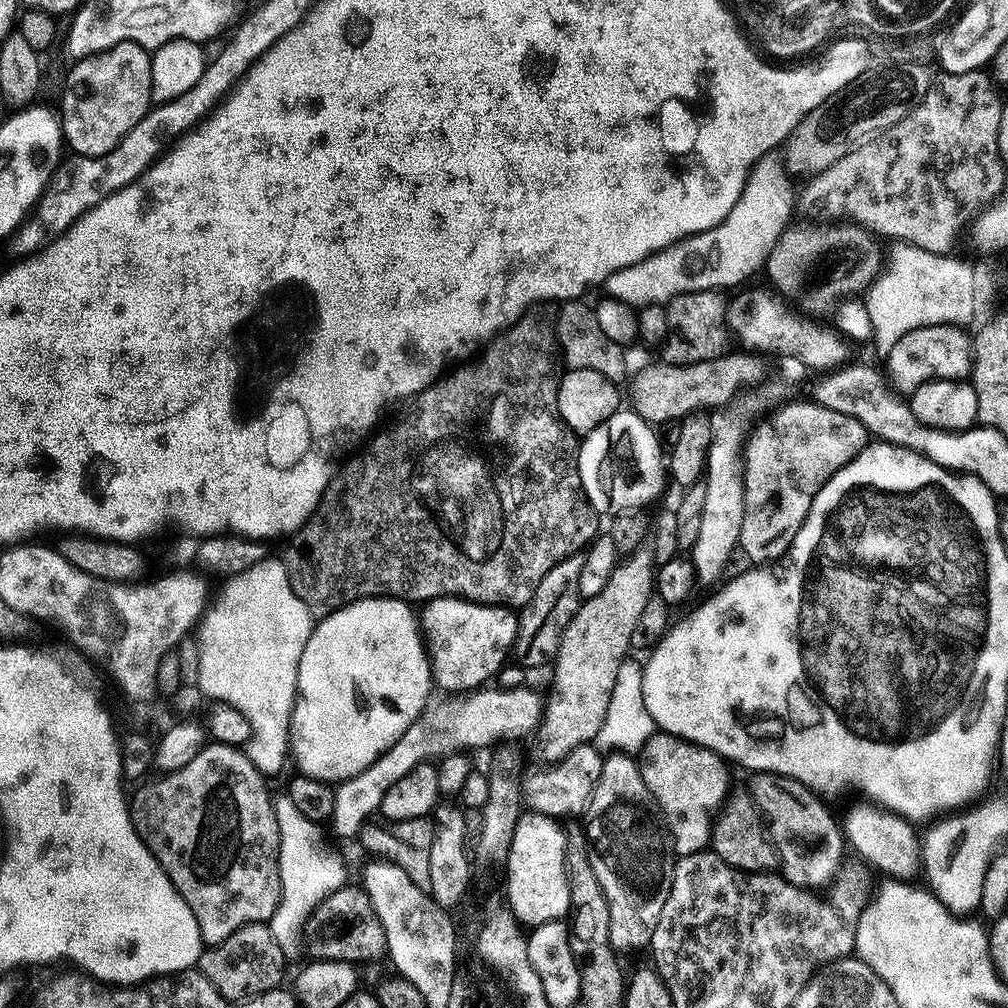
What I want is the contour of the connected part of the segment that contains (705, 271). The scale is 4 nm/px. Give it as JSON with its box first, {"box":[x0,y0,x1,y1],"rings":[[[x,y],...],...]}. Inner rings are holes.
{"box":[602,153,796,306],"rings":[[[766,153],[752,165],[739,200],[731,206],[730,212],[716,226],[705,232],[698,232],[693,236],[675,240],[672,244],[659,248],[657,252],[652,253],[642,262],[638,262],[634,266],[626,266],[622,270],[610,274],[610,278],[602,285],[603,291],[608,291],[605,293],[613,300],[621,300],[633,306],[667,305],[668,301],[687,292],[729,290],[728,288],[735,289],[737,286],[743,285],[748,282],[743,282],[743,280],[750,279],[759,268],[761,271],[767,265],[768,256],[774,250],[778,238],[784,233],[784,229],[789,227],[788,218],[796,204],[796,188],[795,186],[793,188],[790,179],[792,179],[791,175],[783,159],[777,153]]]}

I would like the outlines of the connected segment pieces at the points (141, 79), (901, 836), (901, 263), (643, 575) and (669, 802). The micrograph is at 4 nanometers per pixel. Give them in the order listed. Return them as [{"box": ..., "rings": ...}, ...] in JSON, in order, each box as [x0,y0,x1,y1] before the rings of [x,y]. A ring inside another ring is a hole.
[{"box":[58,42,153,156],"rings":[[[118,42],[118,46],[110,46],[93,56],[84,56],[82,59],[75,61],[71,66],[73,68],[69,70],[68,77],[64,80],[64,93],[60,96],[60,108],[58,107],[58,119],[60,121],[63,143],[67,147],[69,144],[72,147],[71,151],[77,156],[105,156],[110,150],[114,150],[114,146],[118,146],[118,142],[122,142],[122,138],[126,133],[134,130],[134,126],[138,126],[138,122],[142,122],[142,118],[147,114],[148,109],[153,107],[152,57],[149,49],[143,48],[141,44],[135,44],[134,42]]]},{"box":[842,802,922,882],"rings":[[[862,802],[845,820],[842,820],[842,831],[846,844],[868,863],[873,864],[880,872],[896,882],[912,882],[922,872],[922,840],[911,828],[905,817],[897,816],[870,802]]]},{"box":[866,246,973,354],"rings":[[[922,246],[908,247],[908,252],[892,256],[892,264],[883,261],[876,279],[867,285],[866,303],[870,314],[872,340],[887,354],[910,330],[939,324],[971,325],[973,275],[971,263],[955,260],[955,255],[922,250]]]},{"box":[534,546,656,765],"rings":[[[641,546],[617,563],[616,569],[610,574],[610,582],[606,582],[606,586],[602,586],[602,591],[598,594],[587,597],[566,626],[556,651],[554,667],[551,669],[552,689],[549,690],[548,696],[546,692],[546,703],[543,705],[538,731],[534,736],[536,752],[544,759],[545,765],[557,764],[562,758],[566,758],[566,754],[570,754],[570,750],[593,743],[603,719],[606,718],[618,668],[622,666],[632,648],[634,626],[638,626],[638,618],[642,618],[646,602],[650,602],[654,595],[655,579],[656,568],[651,551]]]},{"box":[638,730,730,857],"rings":[[[656,730],[640,749],[638,763],[642,782],[646,782],[646,790],[650,790],[664,815],[677,857],[705,851],[712,839],[714,814],[719,812],[730,791],[729,765],[724,757],[680,736]]]}]

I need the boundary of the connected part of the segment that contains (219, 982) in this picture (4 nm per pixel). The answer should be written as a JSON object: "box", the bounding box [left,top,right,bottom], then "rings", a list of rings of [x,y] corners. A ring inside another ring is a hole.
{"box":[198,923,286,1002],"rings":[[[267,923],[247,924],[230,938],[217,944],[209,944],[201,951],[198,971],[228,1000],[243,1002],[254,1000],[270,990],[281,987],[284,980],[286,961],[278,942],[274,942],[274,934]]]}

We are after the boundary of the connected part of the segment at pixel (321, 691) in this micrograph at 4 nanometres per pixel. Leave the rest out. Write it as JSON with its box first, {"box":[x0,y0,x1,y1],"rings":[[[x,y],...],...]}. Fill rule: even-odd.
{"box":[288,598,434,782],"rings":[[[391,598],[356,600],[347,608],[339,608],[323,617],[313,627],[298,662],[296,705],[288,722],[290,756],[303,775],[329,782],[354,778],[370,766],[416,720],[426,707],[426,699],[434,692],[431,665],[426,663],[426,649],[418,639],[418,620],[408,616],[409,601]]]}

